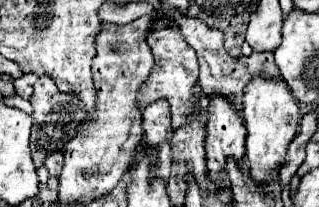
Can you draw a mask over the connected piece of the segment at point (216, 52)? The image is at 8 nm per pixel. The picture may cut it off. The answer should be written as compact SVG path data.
M186 16L186 20L178 22L182 28L182 36L186 38L186 42L196 50L198 54L198 62L200 62L200 88L204 90L206 96L214 96L220 94L224 96L228 102L234 104L236 110L242 112L242 96L246 86L250 84L250 80L254 80L256 76L266 76L268 80L280 78L280 72L274 64L274 54L270 52L254 52L252 56L240 56L238 60L234 60L232 56L228 56L228 52L224 50L222 44L222 34L218 30L206 28L206 24L202 24L202 20L192 20L190 16Z

